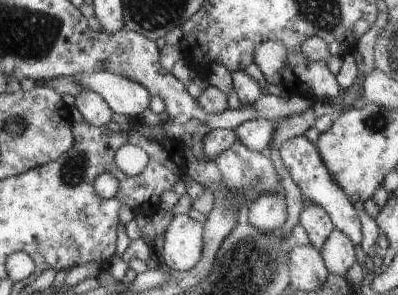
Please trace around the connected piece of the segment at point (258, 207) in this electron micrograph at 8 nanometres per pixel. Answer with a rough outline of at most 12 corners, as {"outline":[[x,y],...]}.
{"outline":[[259,193],[245,220],[267,234],[286,221],[286,198]]}

